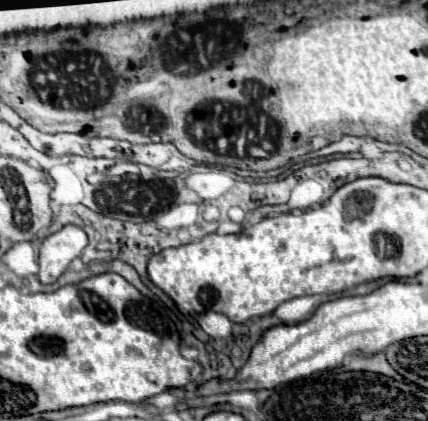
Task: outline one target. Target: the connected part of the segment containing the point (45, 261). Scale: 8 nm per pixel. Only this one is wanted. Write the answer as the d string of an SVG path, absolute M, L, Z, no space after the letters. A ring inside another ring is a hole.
M65 225L61 231L45 237L39 253L39 281L43 285L57 281L69 263L81 257L87 243L87 233L77 225Z

